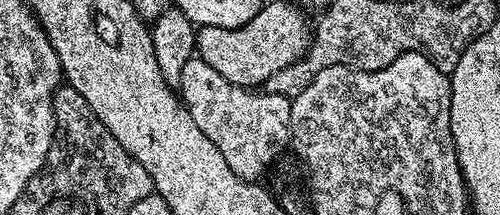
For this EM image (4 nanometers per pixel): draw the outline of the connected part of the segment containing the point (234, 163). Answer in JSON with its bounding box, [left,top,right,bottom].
[178,55,292,181]

